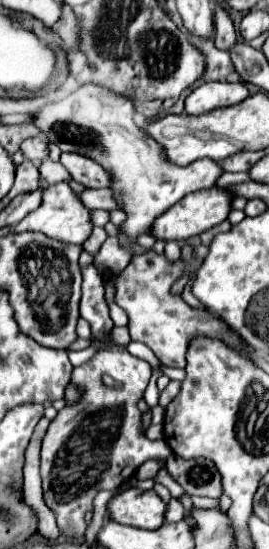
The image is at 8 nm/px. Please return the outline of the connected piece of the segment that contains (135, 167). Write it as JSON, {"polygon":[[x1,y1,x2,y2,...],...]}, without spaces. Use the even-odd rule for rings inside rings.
{"polygon":[[85,83,69,99,45,105,33,113,33,123,41,133,49,137,49,143,57,145,65,153,79,153,97,161,111,177,113,199,121,205,127,219,119,225,119,243,131,257,137,253,133,245,139,235,151,235,151,227,159,215,163,215,171,205,179,203,185,195,199,189,209,189,215,185,217,177,223,173,219,163,199,159,187,167,167,161,163,147,149,137,149,133,133,121,135,105,129,97,115,93,97,83],[53,127,53,137,51,137]]}

